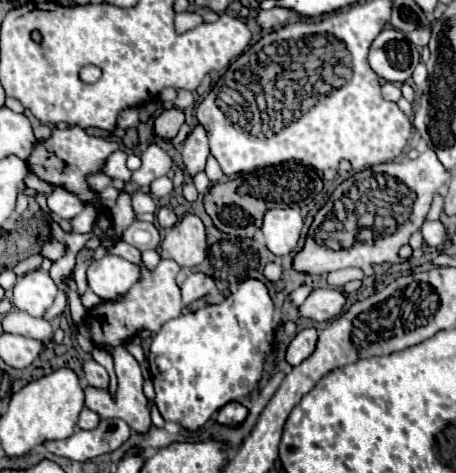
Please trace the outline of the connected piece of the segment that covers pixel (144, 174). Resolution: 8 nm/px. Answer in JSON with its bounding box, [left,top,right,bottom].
[124,142,172,194]

